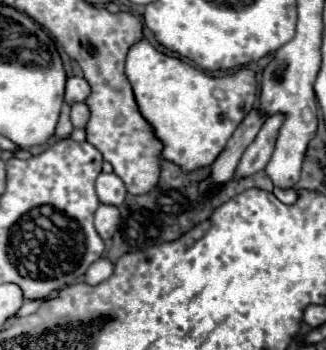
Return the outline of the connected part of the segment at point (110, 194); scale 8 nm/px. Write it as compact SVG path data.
M101 172L95 180L95 190L103 204L113 204L113 206L119 206L127 196L127 188L115 172L111 172L111 174Z

